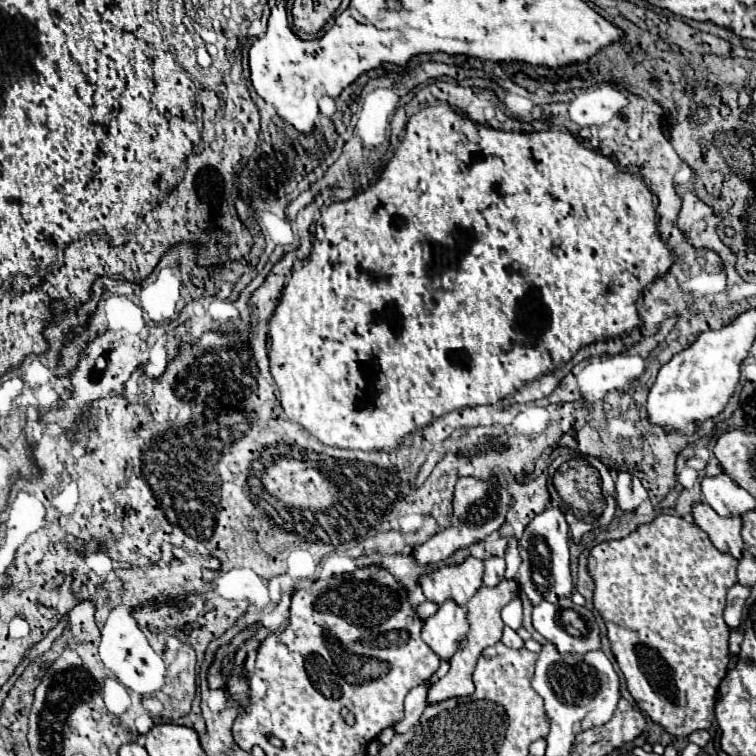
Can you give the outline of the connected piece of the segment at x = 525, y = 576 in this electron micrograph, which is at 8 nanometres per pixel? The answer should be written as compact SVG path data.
M548 506L538 514L524 530L518 550L522 556L522 566L518 570L520 590L528 596L530 604L536 606L540 600L558 602L560 598L570 598L574 584L570 576L570 552L568 552L568 524L564 514L556 506Z

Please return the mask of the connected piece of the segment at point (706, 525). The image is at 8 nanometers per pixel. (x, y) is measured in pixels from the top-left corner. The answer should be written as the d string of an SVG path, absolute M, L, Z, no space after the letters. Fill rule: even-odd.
M704 502L694 504L692 512L694 522L708 534L708 538L720 552L726 552L736 560L742 558L742 552L746 550L746 544L740 536L742 518L722 518Z

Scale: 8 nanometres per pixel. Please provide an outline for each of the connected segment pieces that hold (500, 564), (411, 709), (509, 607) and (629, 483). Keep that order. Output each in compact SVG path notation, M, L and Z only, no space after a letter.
M488 558L484 560L484 586L496 586L504 580L504 570L506 570L506 564L504 564L504 558Z
M422 684L422 686L416 686L414 690L410 690L410 694L406 696L406 702L404 702L404 718L402 718L402 722L398 722L394 726L396 734L408 732L414 726L414 722L418 722L420 714L424 712L424 700L426 700L428 688L430 688L428 684Z
M520 592L504 606L502 610L502 620L506 626L510 626L512 630L518 630L522 626L522 600L520 600Z
M618 472L618 476L616 476L618 508L624 512L636 512L640 508L640 504L646 500L648 500L648 492L642 486L642 482L638 482L638 478L634 478L628 472Z

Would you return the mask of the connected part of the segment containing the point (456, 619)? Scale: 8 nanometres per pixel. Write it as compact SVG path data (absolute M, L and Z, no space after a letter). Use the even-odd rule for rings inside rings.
M444 602L436 616L428 618L422 626L422 640L436 652L440 662L454 656L458 644L466 638L466 608Z

